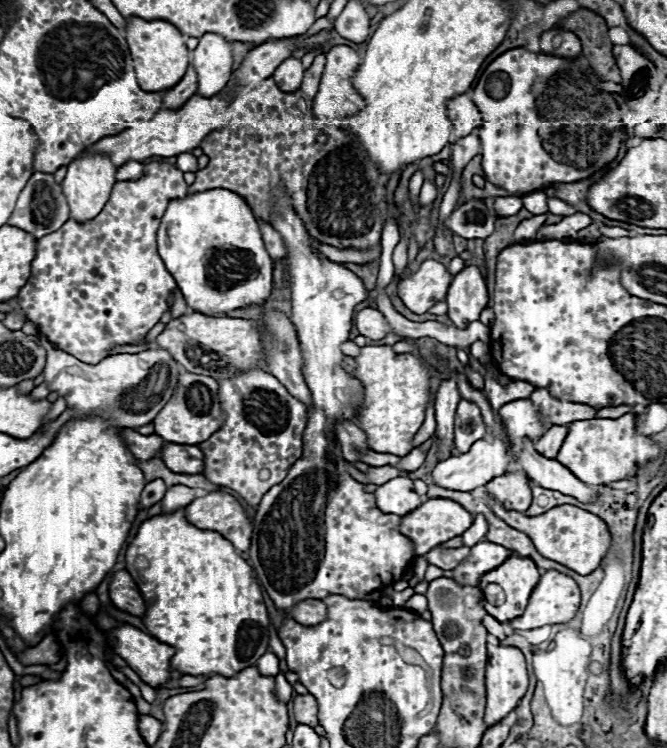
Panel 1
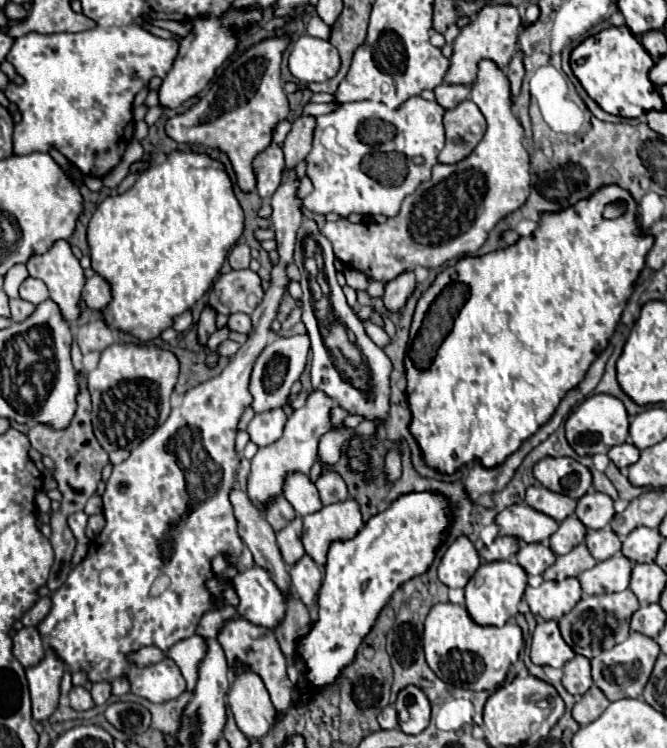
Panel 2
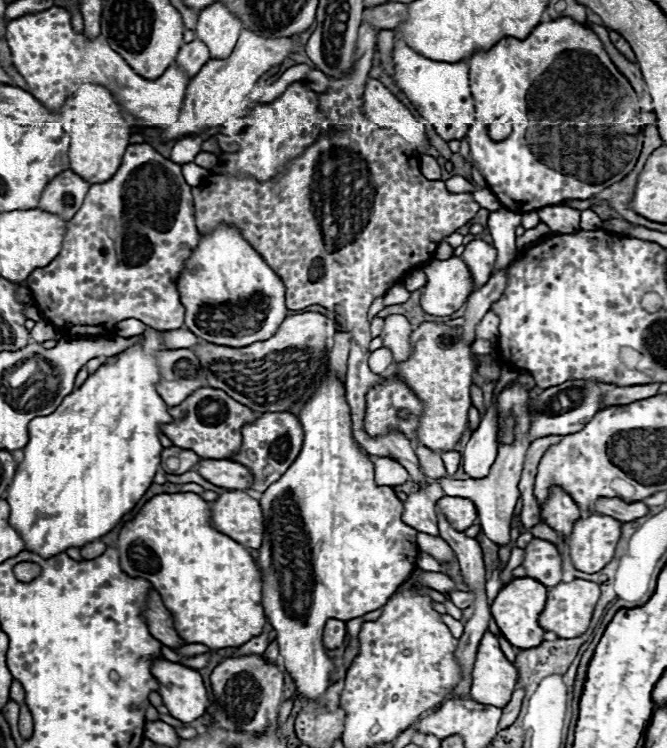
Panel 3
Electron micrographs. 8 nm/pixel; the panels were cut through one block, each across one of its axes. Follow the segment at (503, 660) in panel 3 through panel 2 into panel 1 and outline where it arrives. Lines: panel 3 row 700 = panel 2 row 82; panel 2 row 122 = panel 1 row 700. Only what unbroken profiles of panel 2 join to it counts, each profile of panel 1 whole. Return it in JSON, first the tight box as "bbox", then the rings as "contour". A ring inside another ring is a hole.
{"bbox":[484,644,528,726],"contour":[[[488,644],[488,664],[486,664],[486,716],[484,722],[486,726],[494,726],[498,724],[502,718],[506,718],[522,700],[522,696],[526,694],[528,688],[528,672],[526,672],[526,662],[524,662],[524,654],[514,648],[514,646],[492,646]]]}

